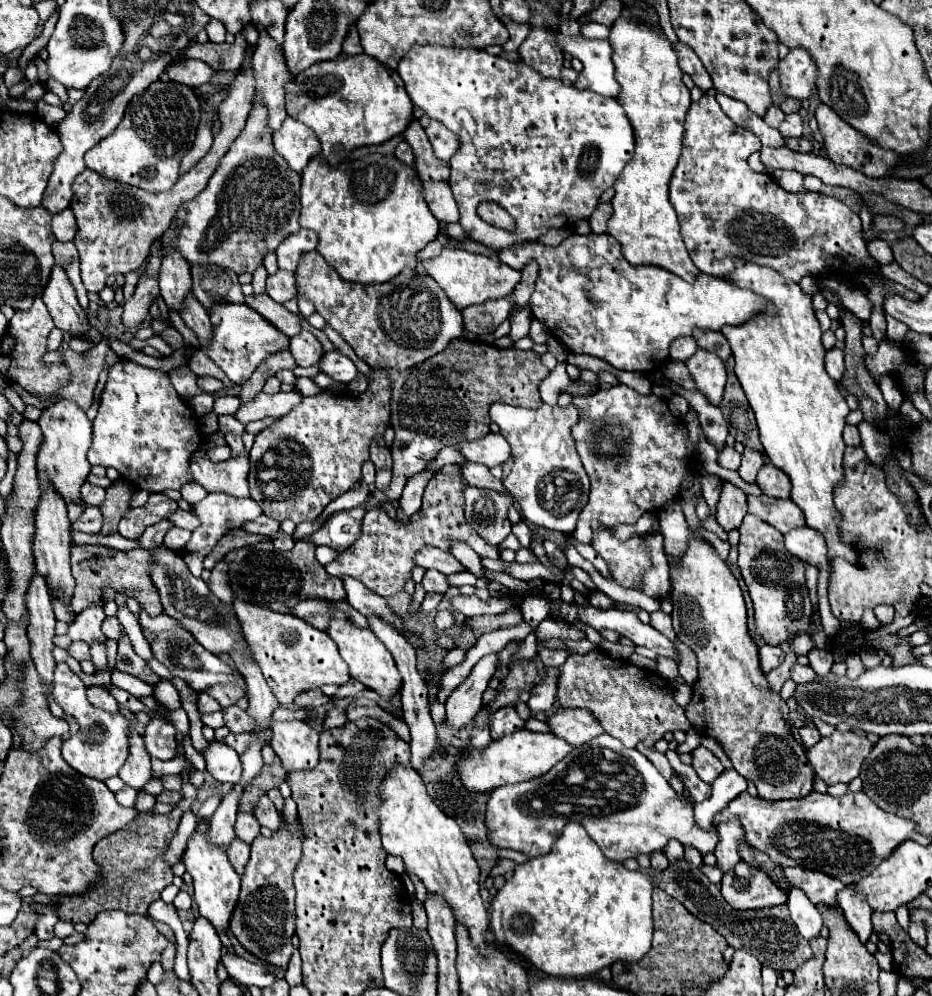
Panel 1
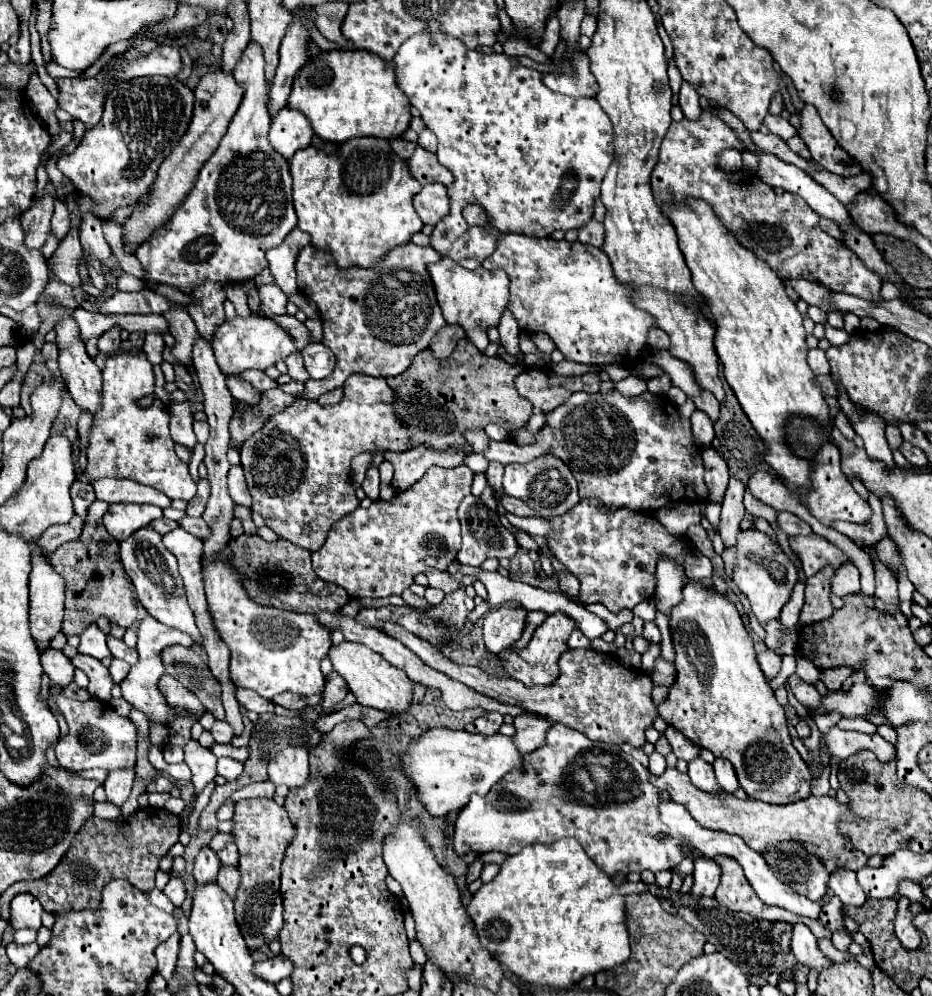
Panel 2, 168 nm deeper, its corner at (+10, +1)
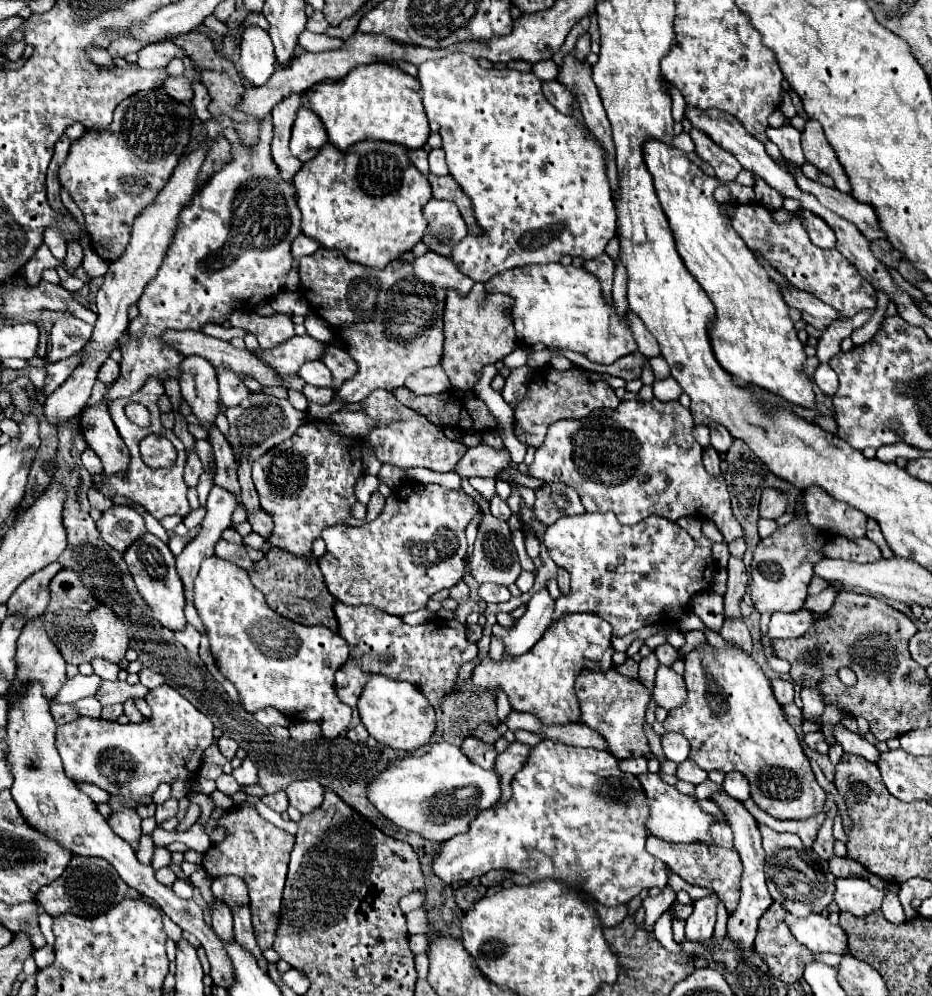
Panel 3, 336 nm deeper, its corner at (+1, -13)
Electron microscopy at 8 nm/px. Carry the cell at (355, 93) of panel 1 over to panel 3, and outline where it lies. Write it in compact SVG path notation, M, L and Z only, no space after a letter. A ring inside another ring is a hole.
M361 64L345 78L321 82L309 88L303 96L305 106L309 106L321 118L329 142L337 150L347 150L363 140L383 140L415 150L427 142L431 132L421 104L419 82L399 70L395 64Z

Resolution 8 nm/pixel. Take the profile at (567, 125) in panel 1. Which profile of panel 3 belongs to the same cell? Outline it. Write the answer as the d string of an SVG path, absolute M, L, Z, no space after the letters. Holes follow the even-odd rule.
M451 52L439 60L427 60L423 64L417 66L419 74L417 80L421 84L421 96L423 96L423 108L429 120L437 122L439 134L443 138L443 150L445 150L446 162L449 168L449 174L453 176L453 180L463 188L463 192L471 198L473 204L473 214L475 214L475 222L481 228L481 234L467 234L455 248L453 254L449 256L453 260L453 264L465 274L469 276L473 282L489 282L491 276L509 270L509 268L517 268L517 266L525 266L525 264L547 264L547 262L559 262L563 254L569 256L583 256L587 258L595 258L599 254L605 252L607 242L615 236L615 204L613 204L613 196L611 196L611 186L607 180L607 170L605 170L605 150L603 146L589 134L589 130L585 128L585 124L581 122L573 122L573 116L561 114L555 106L551 106L547 102L547 98L541 92L541 80L533 74L533 72L517 72L511 68L505 70L497 70L497 68L481 68L477 64L475 58L469 58L467 54L461 52Z

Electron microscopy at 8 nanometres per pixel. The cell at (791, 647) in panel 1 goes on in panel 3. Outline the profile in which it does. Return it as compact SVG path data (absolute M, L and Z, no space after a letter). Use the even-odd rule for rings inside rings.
M687 516L687 518L680 518L677 520L677 524L693 538L693 540L699 540L702 534L701 524L702 521L699 518L693 518L693 516Z

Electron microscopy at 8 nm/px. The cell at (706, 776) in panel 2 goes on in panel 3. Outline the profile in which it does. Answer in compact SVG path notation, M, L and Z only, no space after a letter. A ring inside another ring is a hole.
M719 790L711 796L711 800L719 806L719 810L725 814L725 822L731 826L733 836L735 836L735 850L741 856L743 862L743 880L741 880L741 902L737 906L737 910L729 916L727 922L727 934L739 942L741 948L751 948L755 934L757 934L757 922L759 918L765 914L765 910L769 908L769 904L773 904L773 898L767 890L767 882L765 882L765 872L763 872L763 864L765 864L765 852L761 846L761 834L757 828L757 820L747 812L747 808L737 802L735 798L729 798L729 794L725 794L725 790Z

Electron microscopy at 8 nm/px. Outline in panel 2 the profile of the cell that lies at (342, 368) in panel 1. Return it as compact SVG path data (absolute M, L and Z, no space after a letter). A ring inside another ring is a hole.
M322 342L308 344L302 350L302 358L304 358L304 366L306 366L308 374L314 380L322 380L322 378L330 376L336 366L336 358L334 358L332 350L328 346L324 346Z

